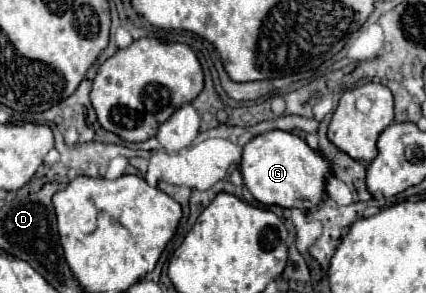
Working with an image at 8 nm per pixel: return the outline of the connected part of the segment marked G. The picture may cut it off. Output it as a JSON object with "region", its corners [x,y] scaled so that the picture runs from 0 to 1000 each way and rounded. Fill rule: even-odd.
{"region":[[[634,444],[596,464],[573,498],[563,587],[573,628],[610,696],[728,724],[742,717],[765,669],[765,614],[779,601],[779,553],[751,512],[732,512],[700,457]]]}

